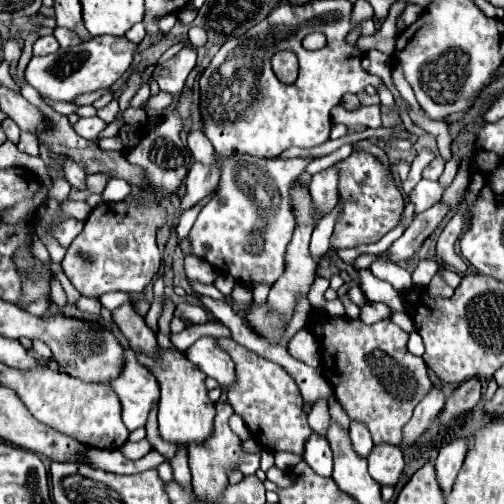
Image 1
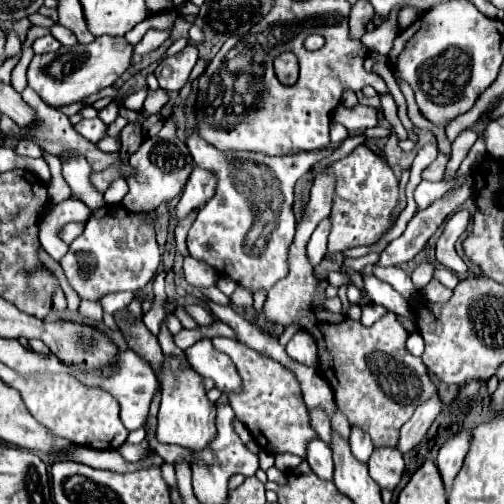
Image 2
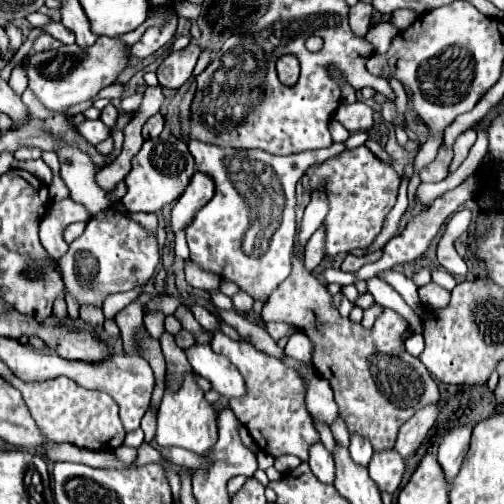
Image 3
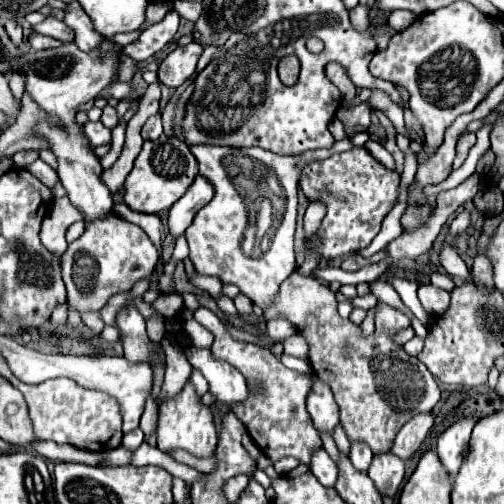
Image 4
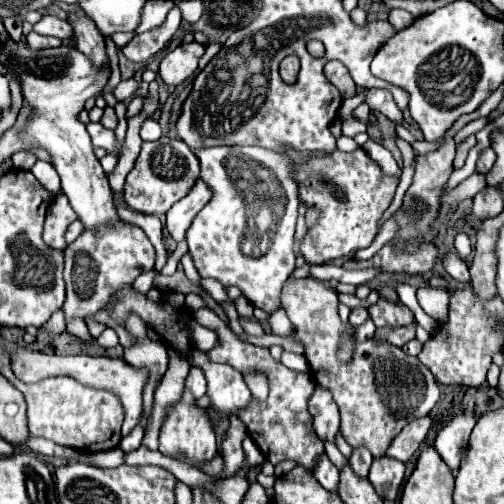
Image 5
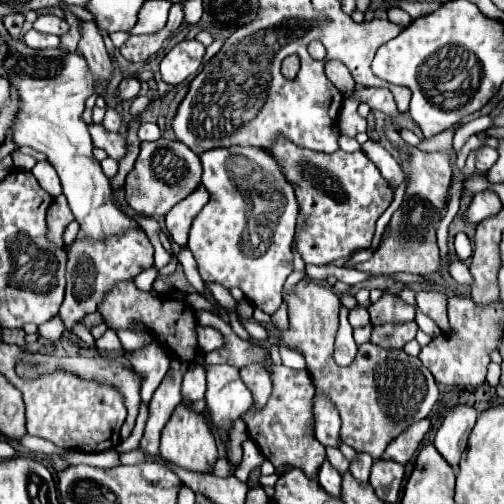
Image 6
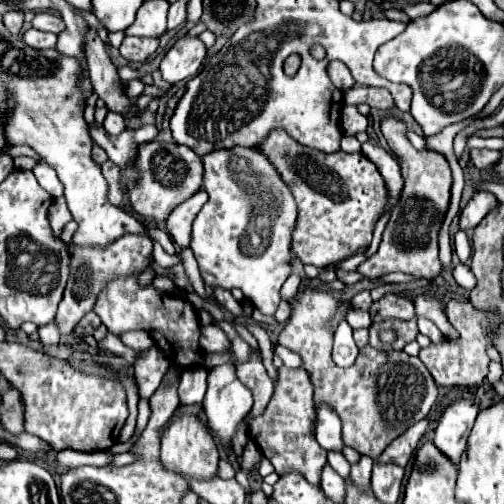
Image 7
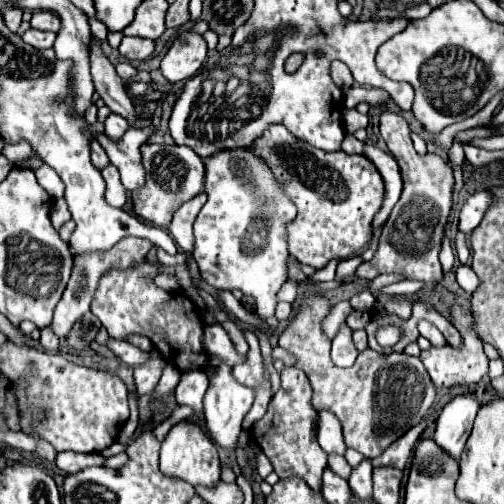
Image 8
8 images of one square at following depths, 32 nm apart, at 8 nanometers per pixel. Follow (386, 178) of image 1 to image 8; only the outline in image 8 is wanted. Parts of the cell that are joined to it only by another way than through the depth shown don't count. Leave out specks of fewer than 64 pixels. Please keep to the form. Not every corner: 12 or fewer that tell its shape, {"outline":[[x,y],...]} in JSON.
{"outline":[[272,126],[252,150],[298,206],[288,250],[324,268],[372,240],[384,180],[362,154]]}

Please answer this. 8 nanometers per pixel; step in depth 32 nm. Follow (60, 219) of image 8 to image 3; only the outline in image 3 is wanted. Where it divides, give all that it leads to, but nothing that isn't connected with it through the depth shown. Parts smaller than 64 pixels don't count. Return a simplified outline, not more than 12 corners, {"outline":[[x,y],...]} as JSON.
{"outline":[[70,198],[52,202],[41,219],[40,242],[55,261],[68,252],[62,232],[88,210]]}

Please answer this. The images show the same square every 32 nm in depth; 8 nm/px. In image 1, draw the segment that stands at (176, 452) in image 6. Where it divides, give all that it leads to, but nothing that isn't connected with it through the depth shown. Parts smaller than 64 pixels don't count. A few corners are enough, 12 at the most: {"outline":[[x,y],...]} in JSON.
{"outline":[[180,350],[136,352],[156,378],[160,436],[202,442],[214,404]]}

